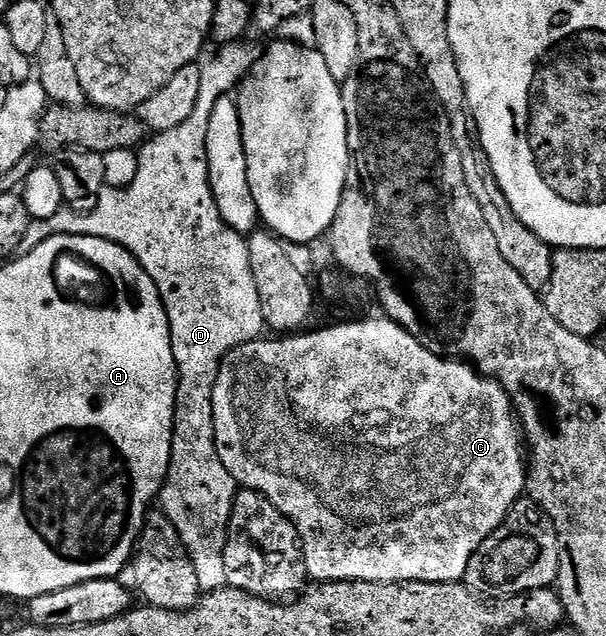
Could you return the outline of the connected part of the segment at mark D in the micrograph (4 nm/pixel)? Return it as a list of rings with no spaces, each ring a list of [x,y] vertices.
[[[241,43],[224,44],[207,64],[201,65],[200,98],[186,121],[176,130],[151,135],[137,149],[138,169],[136,178],[126,188],[105,187],[98,193],[89,210],[75,210],[69,206],[59,208],[52,218],[31,220],[28,234],[24,234],[23,249],[40,246],[53,236],[95,236],[124,246],[140,262],[140,266],[156,282],[156,290],[166,307],[170,323],[173,358],[177,366],[178,388],[174,411],[174,434],[170,469],[160,493],[160,508],[166,513],[172,526],[182,539],[186,553],[192,558],[196,574],[200,578],[203,593],[227,587],[224,574],[224,546],[226,529],[234,509],[236,485],[232,474],[224,470],[214,441],[214,411],[212,398],[214,388],[222,375],[222,360],[235,348],[259,339],[266,328],[266,319],[260,306],[260,294],[256,290],[256,278],[252,278],[252,266],[248,258],[248,243],[243,233],[234,232],[220,218],[220,210],[210,189],[208,174],[208,124],[212,122],[212,110],[222,96],[230,96],[244,79]]]

